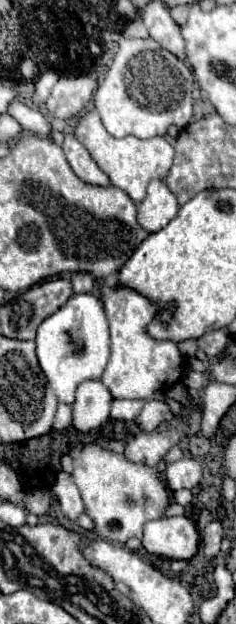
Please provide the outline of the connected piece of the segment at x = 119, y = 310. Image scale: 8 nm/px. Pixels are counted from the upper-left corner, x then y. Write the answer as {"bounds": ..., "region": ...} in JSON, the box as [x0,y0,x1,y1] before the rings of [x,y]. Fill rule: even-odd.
{"bounds":[102,285,184,399],"region":[[[104,285],[102,291],[102,301],[104,301],[104,311],[108,317],[108,325],[110,325],[110,359],[108,365],[102,373],[102,383],[110,389],[114,399],[152,399],[156,391],[168,391],[170,387],[174,387],[182,375],[184,375],[184,357],[180,355],[178,347],[174,341],[156,341],[152,337],[146,335],[144,327],[156,317],[158,307],[148,301],[146,297],[138,295],[132,289],[126,287],[116,287],[116,285]]]}

